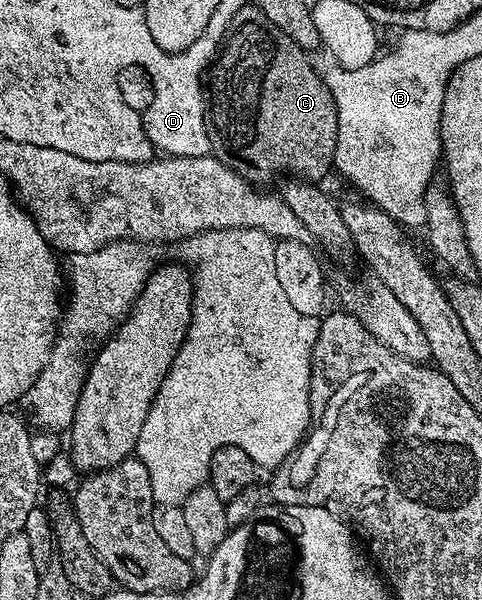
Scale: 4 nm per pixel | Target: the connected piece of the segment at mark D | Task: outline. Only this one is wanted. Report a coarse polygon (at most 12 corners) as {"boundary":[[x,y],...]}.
{"boundary":[[196,42],[133,60],[154,85],[142,113],[163,154],[211,154]]}

